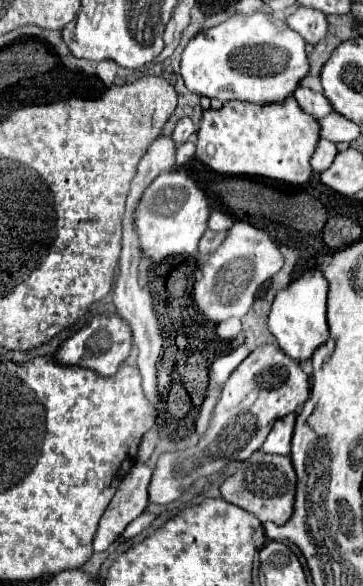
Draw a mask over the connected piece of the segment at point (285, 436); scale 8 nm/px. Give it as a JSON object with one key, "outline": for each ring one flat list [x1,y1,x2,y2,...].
{"outline":[[288,414,284,416,284,420,278,420,272,428,272,432,268,434,262,450,266,454,278,454,278,456,288,456,290,454,290,440,292,440,292,432,294,432,294,420,296,414]]}

